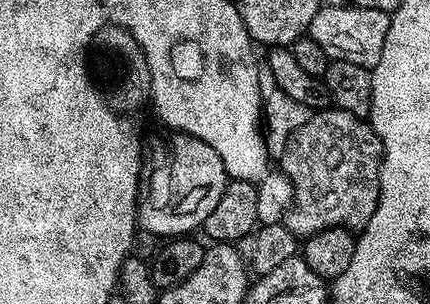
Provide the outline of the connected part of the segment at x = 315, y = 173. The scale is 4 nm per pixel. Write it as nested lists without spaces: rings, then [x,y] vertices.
[[[336,106],[314,111],[310,120],[291,134],[279,159],[280,171],[289,177],[293,187],[293,201],[283,219],[287,230],[296,238],[308,238],[328,228],[364,228],[379,202],[382,155],[381,141],[362,117]]]

